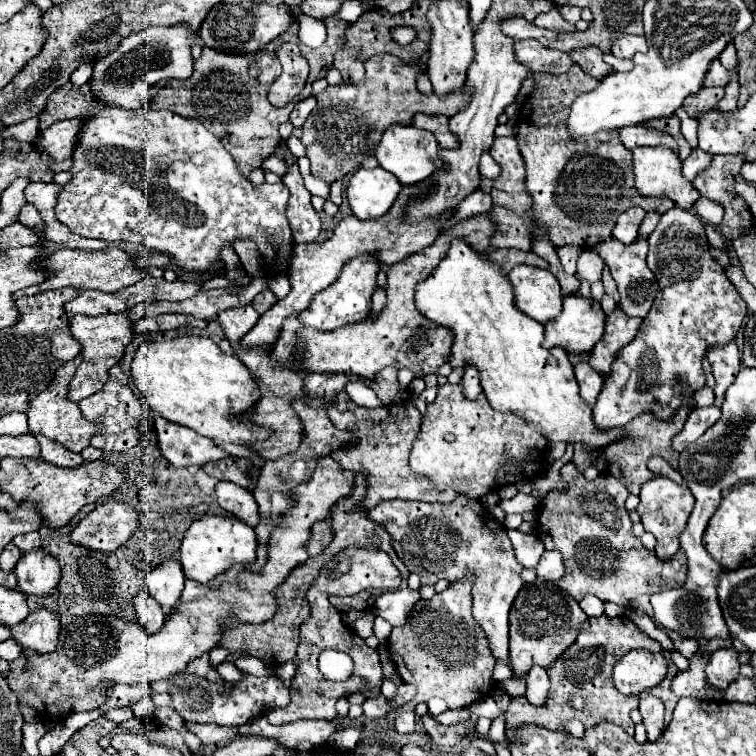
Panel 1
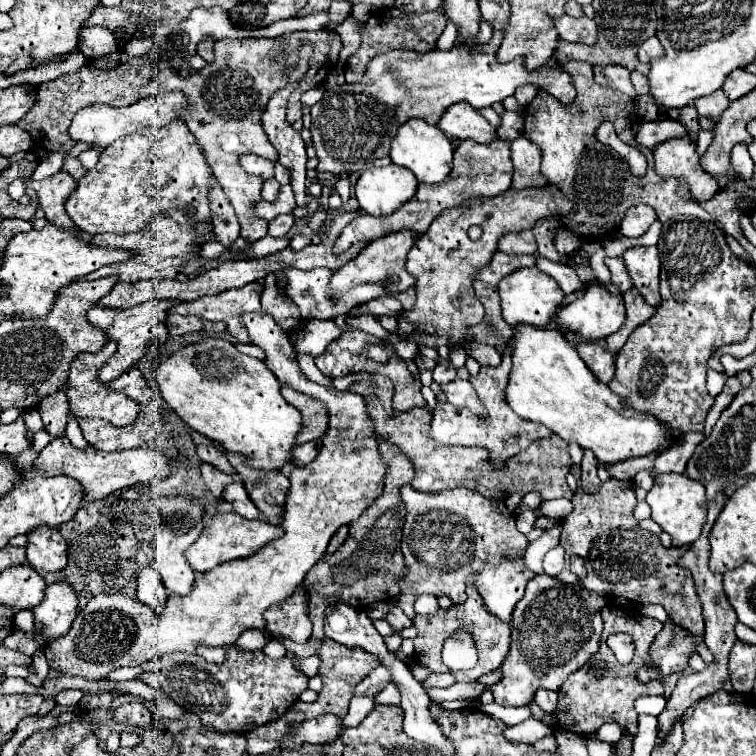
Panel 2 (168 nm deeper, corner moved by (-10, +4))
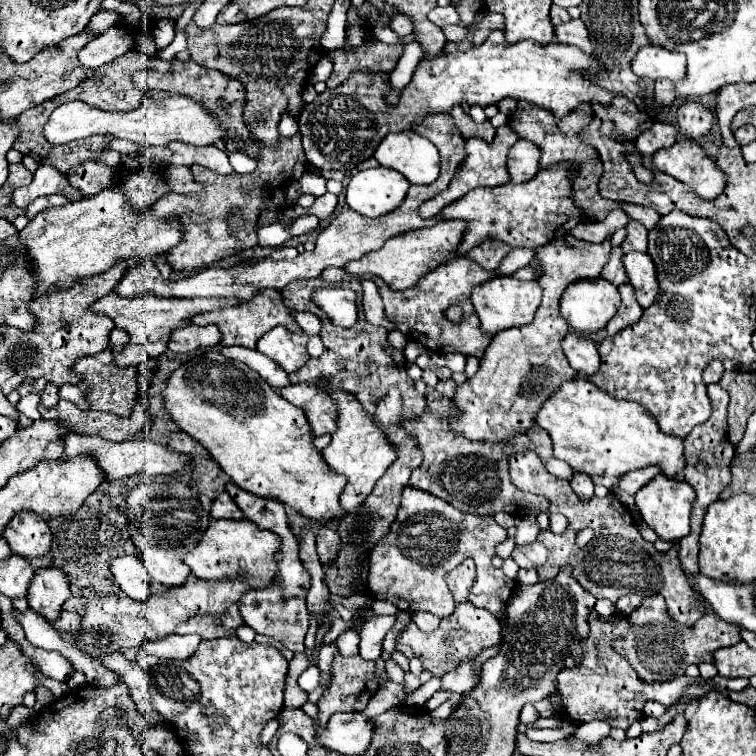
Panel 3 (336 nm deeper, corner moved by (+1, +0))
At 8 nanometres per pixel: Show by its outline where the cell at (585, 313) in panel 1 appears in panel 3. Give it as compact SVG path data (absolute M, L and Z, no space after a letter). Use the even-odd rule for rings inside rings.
M578 280L564 290L560 314L574 332L590 336L606 328L608 320L618 312L618 306L620 294L608 280Z

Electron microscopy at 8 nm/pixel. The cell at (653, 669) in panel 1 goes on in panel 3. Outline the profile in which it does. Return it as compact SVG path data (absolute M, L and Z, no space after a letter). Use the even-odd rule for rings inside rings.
M646 596L636 608L628 620L632 620L632 632L628 632L628 638L620 640L616 648L632 660L632 666L636 672L640 672L642 680L672 680L672 676L682 676L690 664L700 662L714 662L714 650L724 646L734 646L740 642L740 628L736 624L724 624L716 614L702 616L692 628L680 626L674 622L666 612L666 602L662 596Z

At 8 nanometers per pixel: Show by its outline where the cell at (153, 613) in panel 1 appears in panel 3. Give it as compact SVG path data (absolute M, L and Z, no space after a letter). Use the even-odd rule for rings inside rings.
M138 556L116 558L110 570L116 578L116 584L128 598L138 602L146 602L150 598L150 576L144 564L140 564Z

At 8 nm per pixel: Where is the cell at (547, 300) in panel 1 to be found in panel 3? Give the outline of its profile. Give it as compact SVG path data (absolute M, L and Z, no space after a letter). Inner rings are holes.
M496 276L496 280L488 280L476 286L472 292L472 304L476 308L476 314L480 316L482 330L494 332L494 334L506 328L530 324L536 314L536 308L540 306L540 300L542 300L542 290L538 280L524 282L514 276Z

